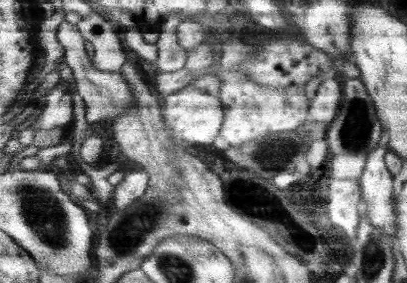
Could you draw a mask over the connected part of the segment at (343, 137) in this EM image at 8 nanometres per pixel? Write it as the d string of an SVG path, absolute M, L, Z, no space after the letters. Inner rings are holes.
M362 78L346 79L343 81L343 87L343 101L339 115L334 124L329 125L330 130L325 134L329 141L329 149L334 154L351 153L351 151L371 154L381 145L383 139L383 125L379 119L375 100Z

